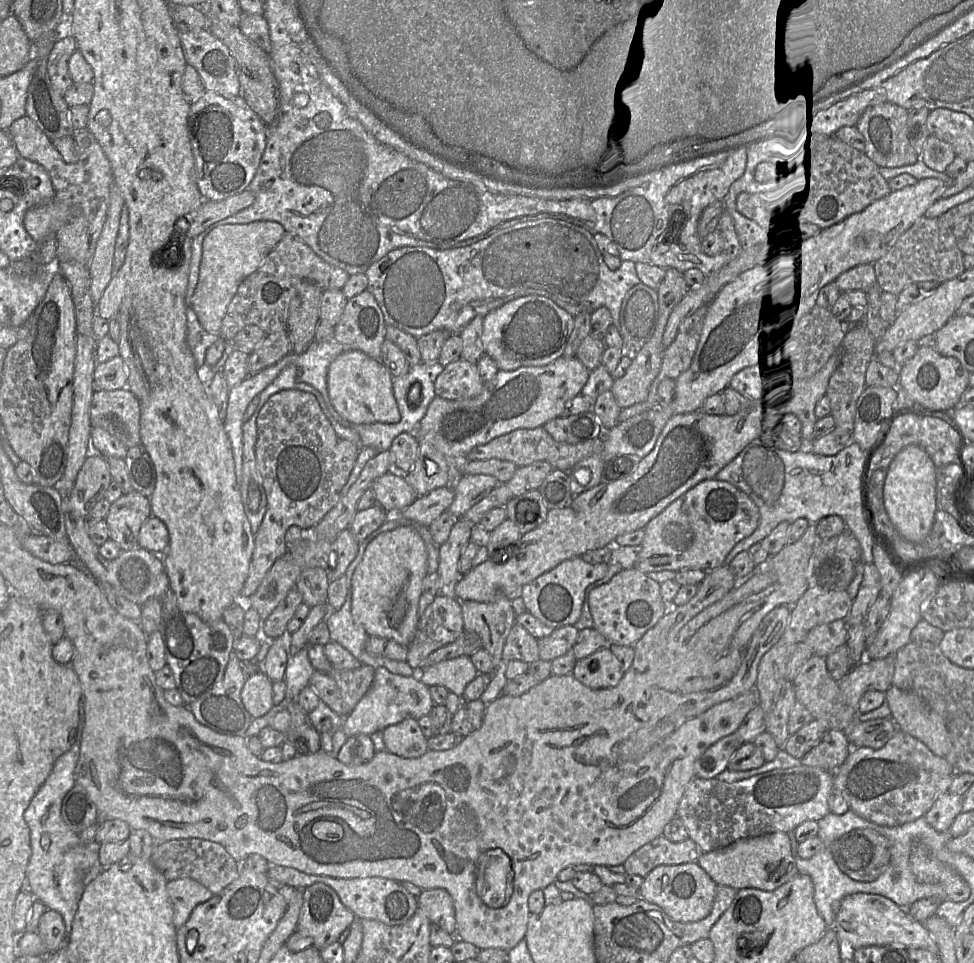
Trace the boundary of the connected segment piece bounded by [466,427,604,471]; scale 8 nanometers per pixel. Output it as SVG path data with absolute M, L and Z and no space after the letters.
M544 427L534 429L517 429L508 434L496 437L486 444L479 445L467 454L468 460L488 460L496 458L513 462L516 466L524 467L538 461L549 462L555 469L570 471L580 460L601 451L603 437L590 439L577 444L556 441Z

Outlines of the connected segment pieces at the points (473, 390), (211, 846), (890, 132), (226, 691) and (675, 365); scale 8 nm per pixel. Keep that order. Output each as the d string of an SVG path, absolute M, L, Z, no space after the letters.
M463 358L444 367L434 383L436 396L446 400L468 400L484 388L477 364Z
M199 838L176 839L154 847L151 860L167 881L190 878L214 895L220 893L240 874L240 864L219 843Z
M882 102L867 108L857 122L856 128L864 138L864 153L878 168L908 166L918 161L907 137L907 113L908 110L896 104Z
M232 651L223 678L197 701L188 705L195 719L202 725L224 735L245 736L254 719L245 709L241 701L241 690L246 679L257 672L259 664L255 661L241 662Z
M707 304L699 307L680 324L674 341L664 352L661 365L664 370L658 374L656 382L662 382L665 378L676 381L690 367L701 338L707 310Z

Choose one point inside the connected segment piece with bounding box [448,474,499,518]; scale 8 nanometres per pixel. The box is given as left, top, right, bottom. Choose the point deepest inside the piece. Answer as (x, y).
(469, 489)

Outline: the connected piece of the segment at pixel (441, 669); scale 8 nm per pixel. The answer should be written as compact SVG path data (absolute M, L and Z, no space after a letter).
M459 656L421 669L419 679L428 687L441 685L462 697L466 686L478 675L470 656Z

